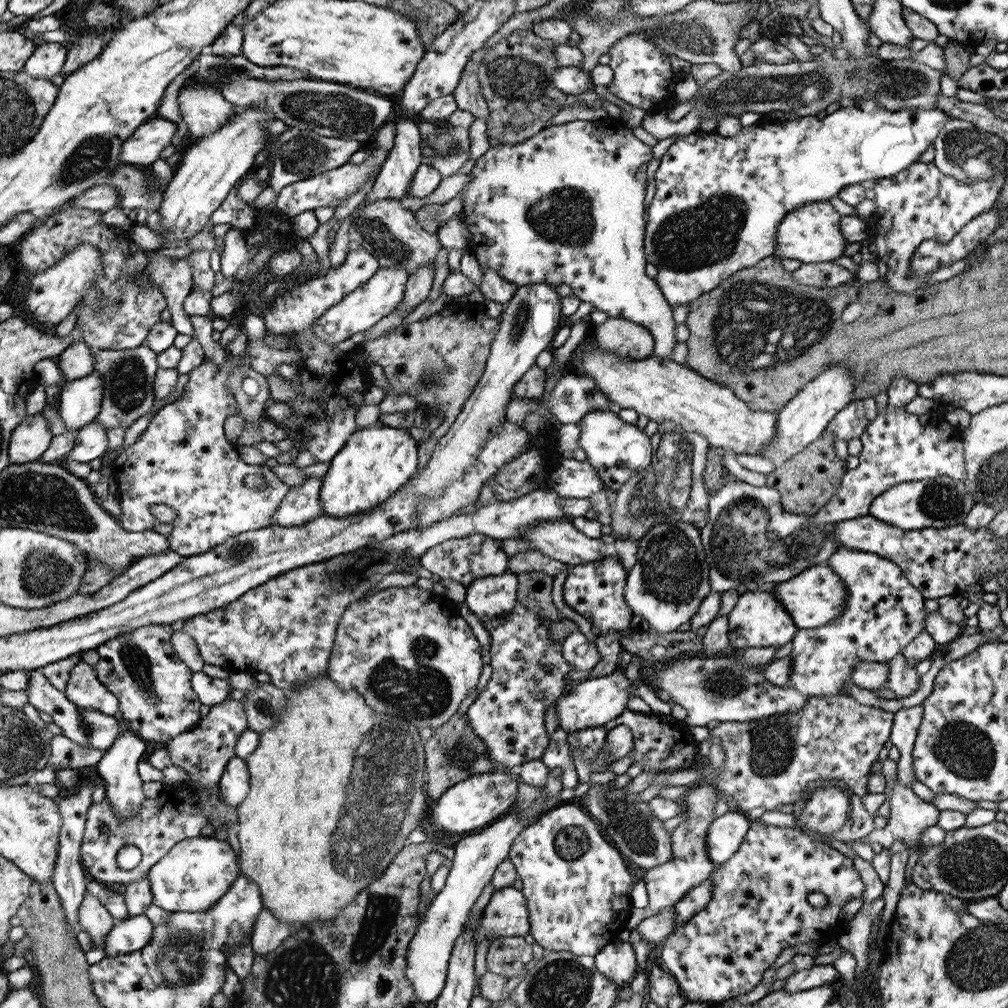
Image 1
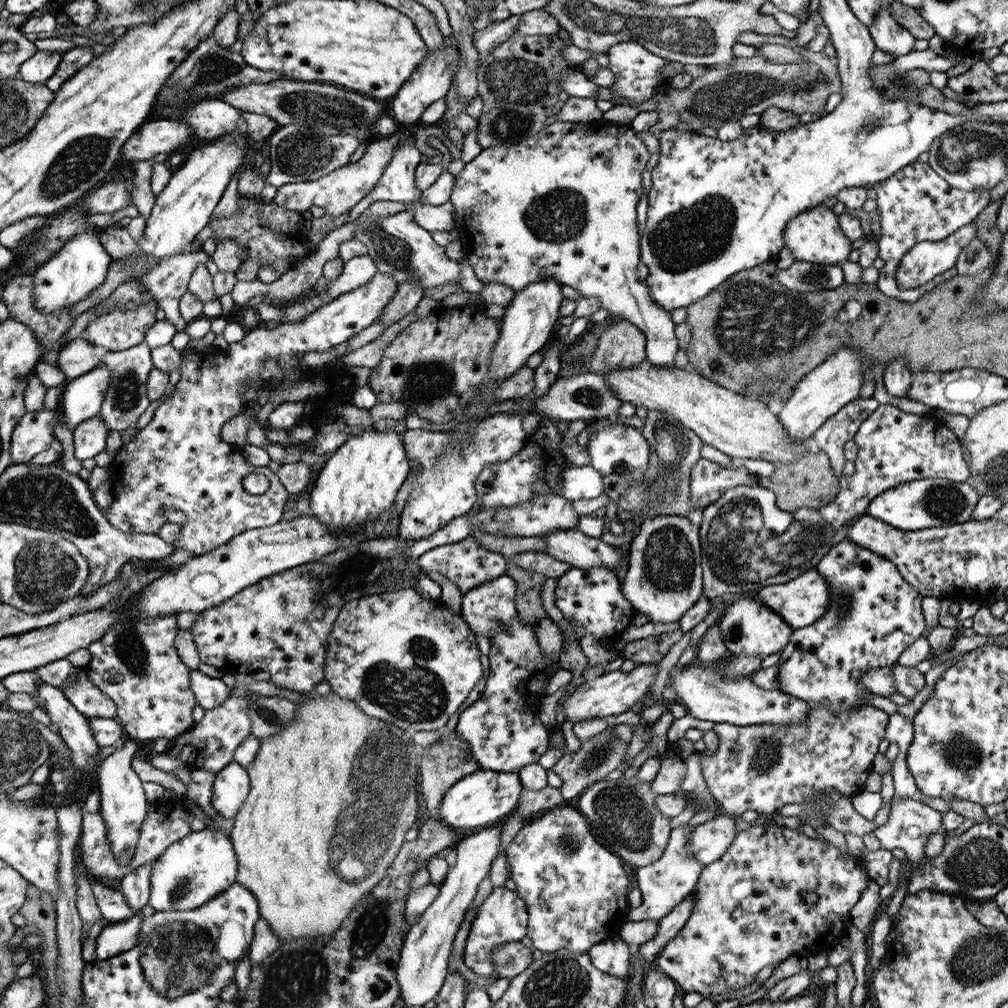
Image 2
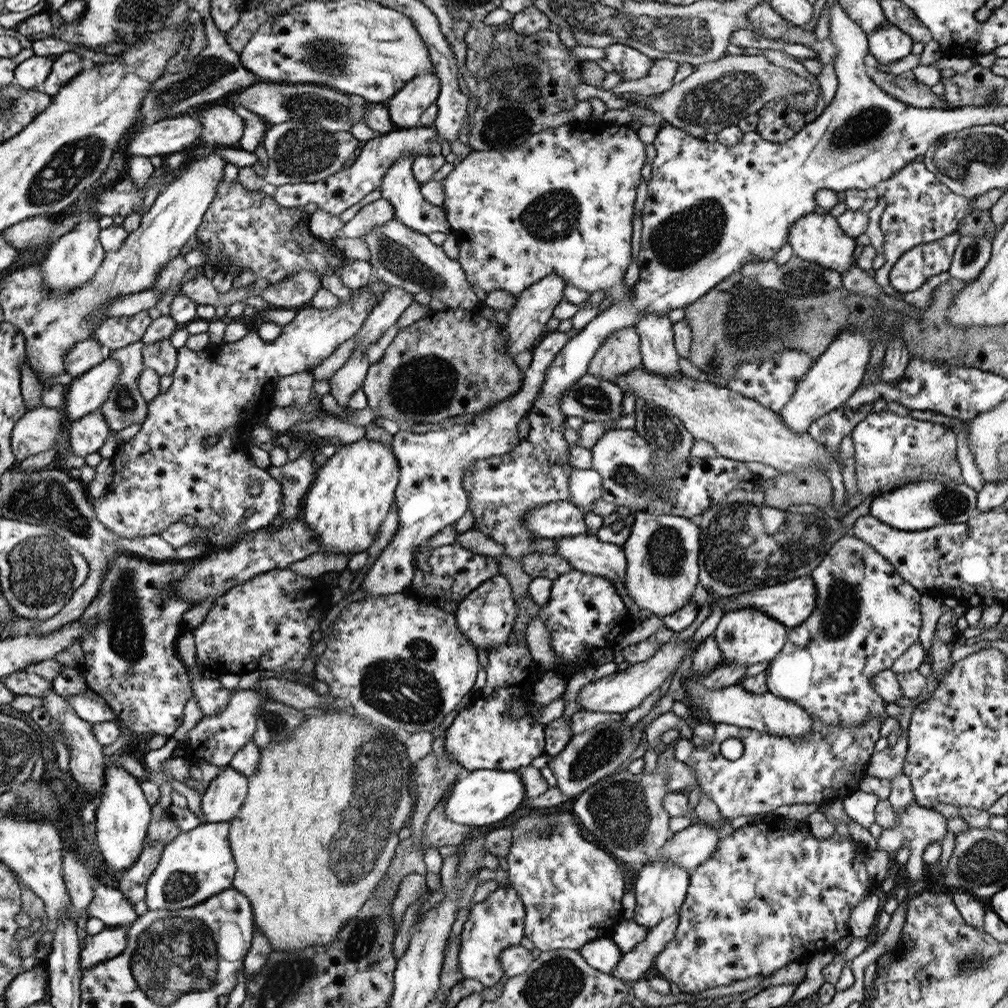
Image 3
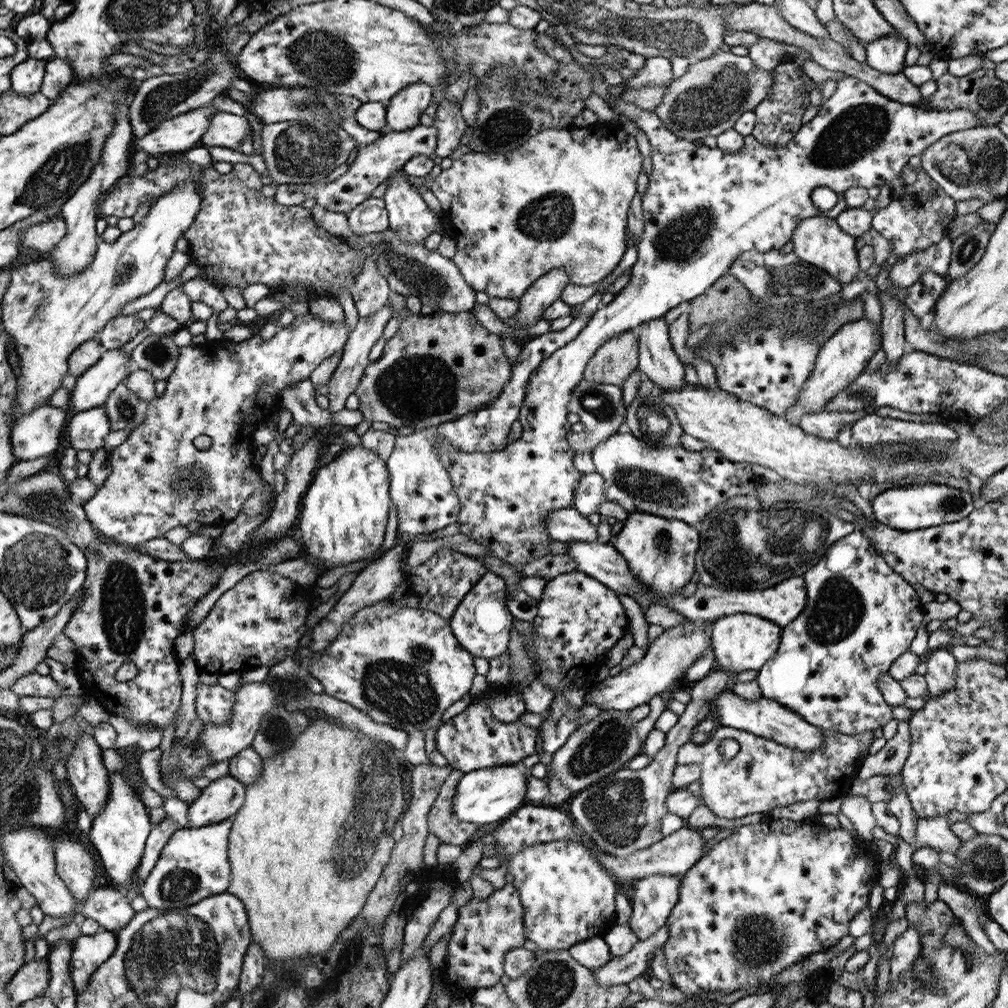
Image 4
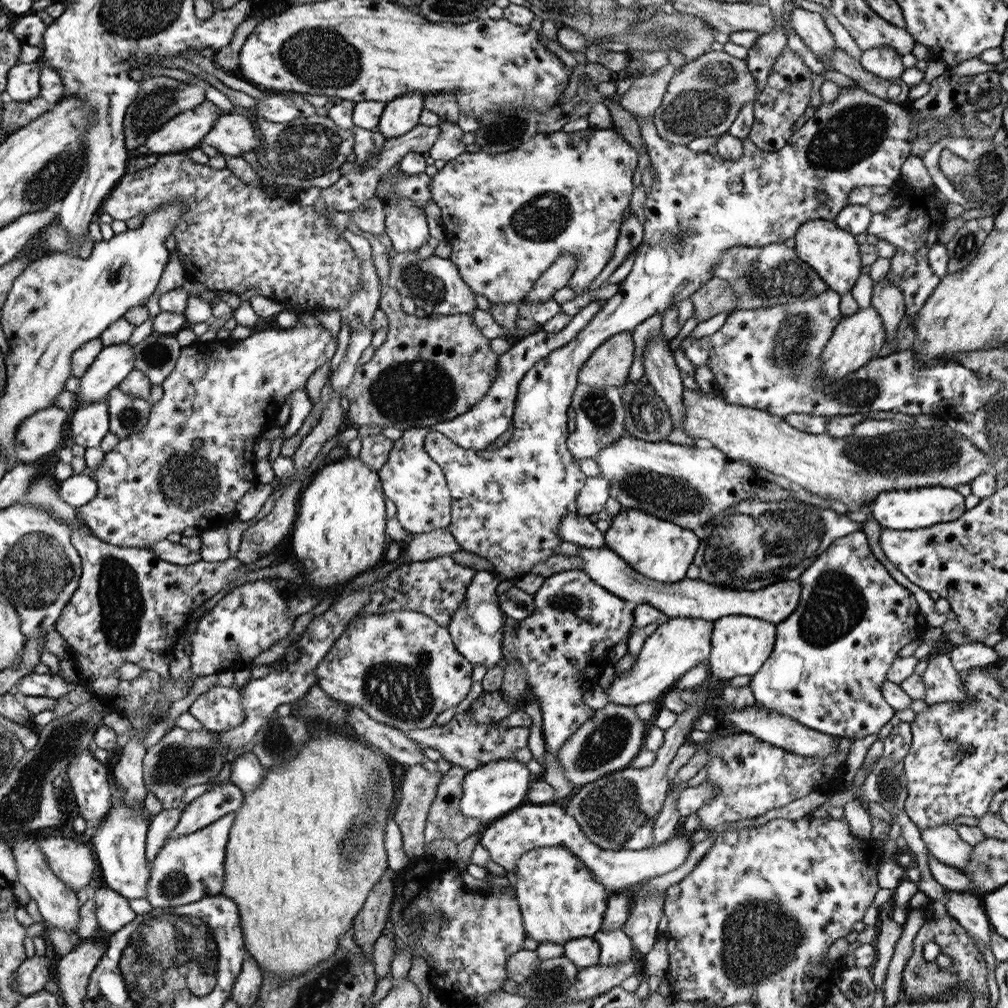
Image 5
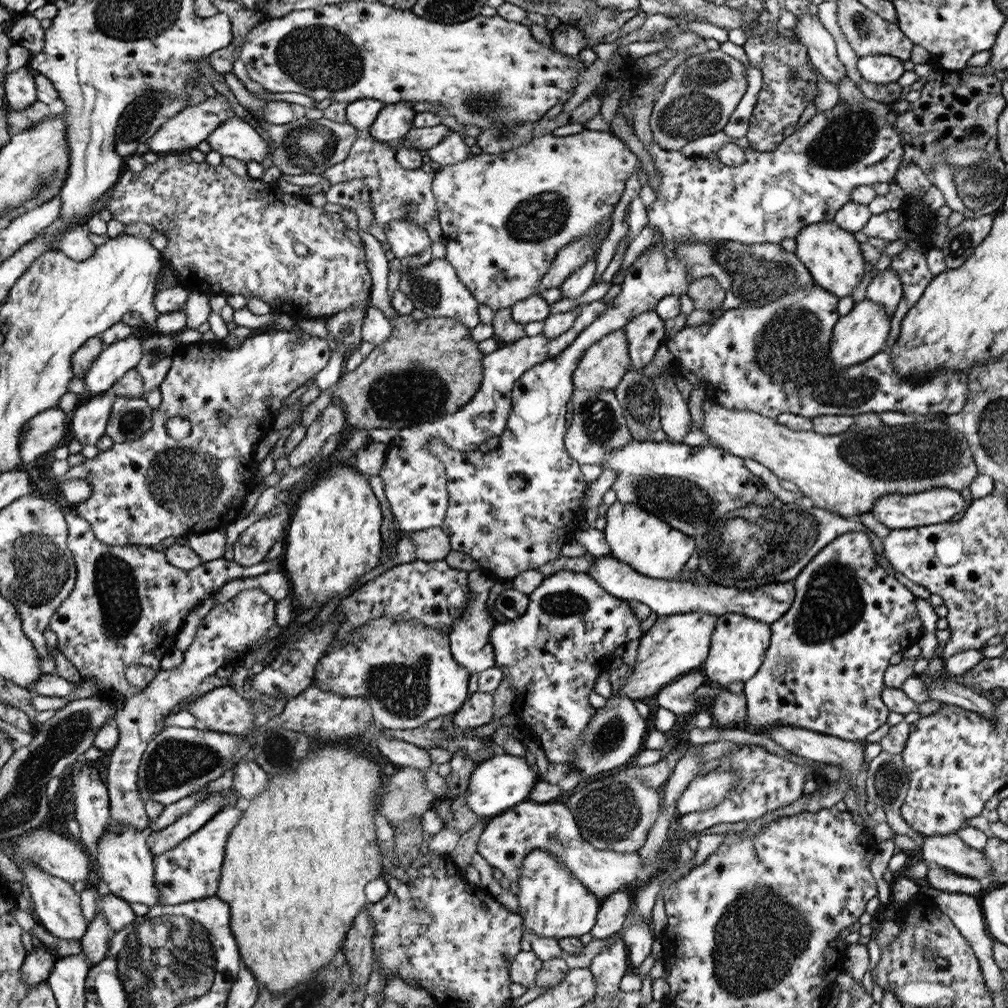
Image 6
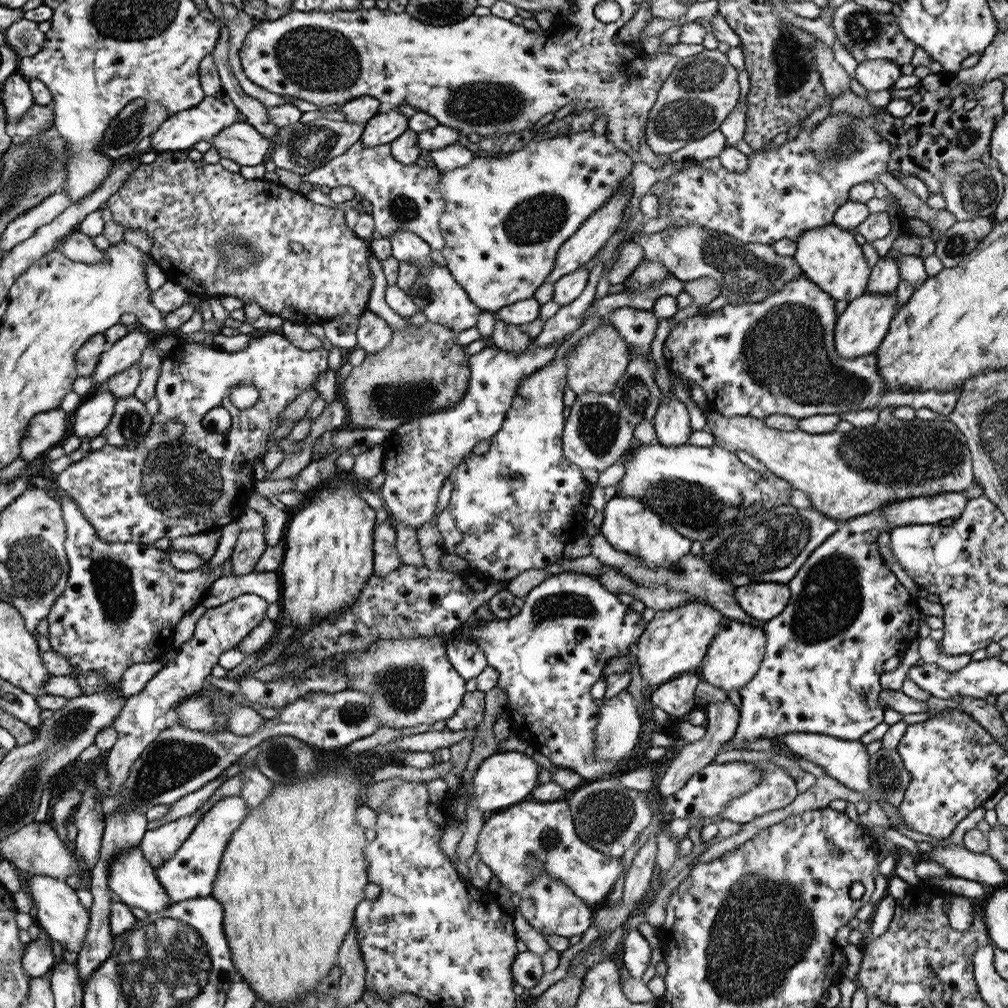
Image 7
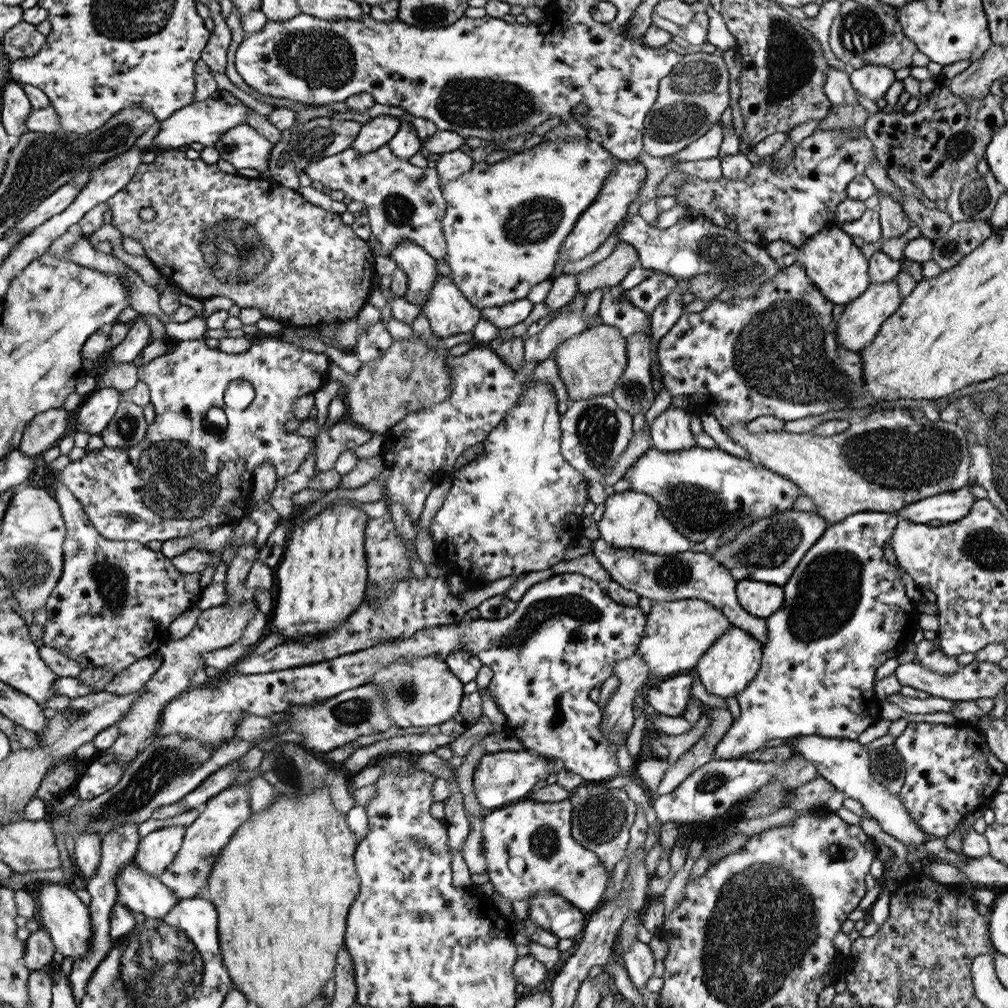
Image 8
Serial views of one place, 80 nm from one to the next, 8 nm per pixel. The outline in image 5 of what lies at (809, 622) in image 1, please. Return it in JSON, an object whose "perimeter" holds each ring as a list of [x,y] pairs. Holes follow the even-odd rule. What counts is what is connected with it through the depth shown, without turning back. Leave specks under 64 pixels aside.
{"perimeter":[[[606,546],[602,548],[578,547],[578,558],[581,558],[584,571],[608,592],[619,596],[631,605],[649,604],[670,618],[700,618],[706,622],[715,622],[722,616],[752,616],[772,623],[782,624],[798,606],[801,595],[800,583],[796,580],[785,580],[755,591],[730,589],[723,585],[710,584],[698,579],[684,578],[680,582],[661,583],[646,578],[633,570],[618,554]]]}

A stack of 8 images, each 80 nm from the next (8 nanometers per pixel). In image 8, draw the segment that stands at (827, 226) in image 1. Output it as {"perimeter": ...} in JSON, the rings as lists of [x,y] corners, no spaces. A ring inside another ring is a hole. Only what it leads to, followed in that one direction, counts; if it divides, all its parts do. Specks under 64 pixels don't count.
{"perimeter":[[[833,223],[810,236],[796,250],[796,259],[806,271],[809,280],[830,302],[847,305],[856,300],[870,286],[869,260],[862,254],[860,247],[854,245],[852,236],[840,230]]]}

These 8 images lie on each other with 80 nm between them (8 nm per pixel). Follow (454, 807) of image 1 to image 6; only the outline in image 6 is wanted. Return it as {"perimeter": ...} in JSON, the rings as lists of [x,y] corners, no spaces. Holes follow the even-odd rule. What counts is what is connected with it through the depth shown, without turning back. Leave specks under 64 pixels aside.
{"perimeter":[[[509,753],[492,755],[490,759],[475,766],[475,770],[470,775],[467,805],[472,813],[489,820],[528,800],[531,788],[540,779],[536,768],[528,766],[526,757],[514,756]]]}

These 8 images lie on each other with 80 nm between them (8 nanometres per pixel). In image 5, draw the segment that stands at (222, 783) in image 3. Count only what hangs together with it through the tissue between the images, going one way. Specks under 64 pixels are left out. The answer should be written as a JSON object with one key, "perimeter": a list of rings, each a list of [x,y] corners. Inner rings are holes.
{"perimeter":[[[222,783],[212,787],[201,796],[192,800],[183,811],[178,824],[170,832],[166,842],[183,834],[190,834],[206,828],[231,812],[237,812],[243,806],[242,789],[232,783]]]}

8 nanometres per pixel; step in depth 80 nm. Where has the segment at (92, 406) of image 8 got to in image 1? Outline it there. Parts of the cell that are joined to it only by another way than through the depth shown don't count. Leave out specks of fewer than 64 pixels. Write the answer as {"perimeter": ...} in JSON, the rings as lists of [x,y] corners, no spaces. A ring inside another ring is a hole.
{"perimeter":[[[94,420],[76,432],[74,448],[67,454],[68,461],[90,462],[102,458],[109,450],[107,427]]]}

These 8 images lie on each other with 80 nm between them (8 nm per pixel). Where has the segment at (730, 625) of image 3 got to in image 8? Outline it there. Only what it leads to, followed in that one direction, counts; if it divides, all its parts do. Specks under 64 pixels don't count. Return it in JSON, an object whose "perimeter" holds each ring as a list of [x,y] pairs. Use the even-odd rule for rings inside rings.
{"perimeter":[[[731,625],[730,629],[720,636],[700,658],[693,673],[698,674],[700,682],[708,692],[724,699],[732,698],[732,696],[737,697],[738,693],[742,692],[754,680],[759,671],[763,648],[764,644],[756,637],[752,637],[750,633]]]}

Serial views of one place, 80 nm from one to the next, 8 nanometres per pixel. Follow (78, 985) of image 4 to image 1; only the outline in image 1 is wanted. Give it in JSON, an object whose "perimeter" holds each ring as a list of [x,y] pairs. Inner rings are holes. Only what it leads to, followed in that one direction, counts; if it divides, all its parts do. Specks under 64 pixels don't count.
{"perimeter":[[[141,914],[116,921],[105,936],[105,956],[114,957],[134,952],[151,943],[153,925]]]}

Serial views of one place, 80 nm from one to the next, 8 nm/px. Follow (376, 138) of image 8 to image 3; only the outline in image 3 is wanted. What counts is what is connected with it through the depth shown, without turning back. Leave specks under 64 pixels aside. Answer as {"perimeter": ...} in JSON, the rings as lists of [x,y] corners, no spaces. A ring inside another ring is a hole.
{"perimeter":[[[436,70],[430,73],[416,77],[410,83],[404,85],[404,88],[387,102],[391,121],[397,129],[409,129],[422,125],[423,112],[435,104],[439,98],[440,78],[436,77]]]}

